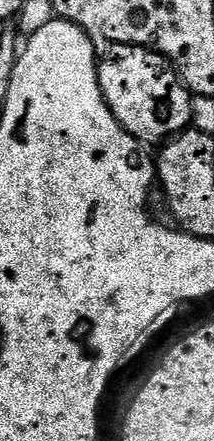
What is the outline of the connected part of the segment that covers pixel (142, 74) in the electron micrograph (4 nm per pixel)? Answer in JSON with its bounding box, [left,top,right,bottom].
[98,45,192,146]

